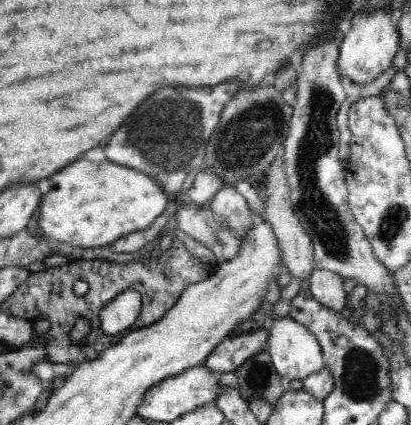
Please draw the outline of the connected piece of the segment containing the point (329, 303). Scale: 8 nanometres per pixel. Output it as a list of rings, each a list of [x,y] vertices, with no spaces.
[[[321,269],[321,271],[315,271],[311,277],[309,277],[309,285],[311,285],[311,291],[315,295],[317,301],[321,301],[327,309],[335,311],[335,313],[341,313],[345,305],[345,291],[343,291],[343,283],[345,279],[329,269]]]

